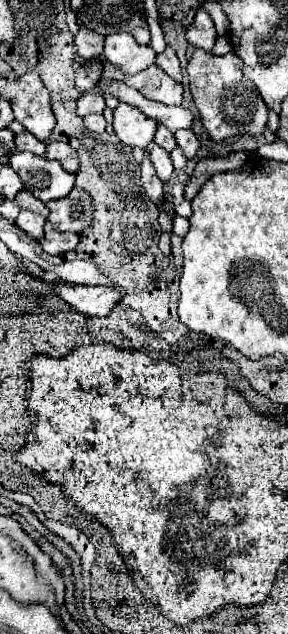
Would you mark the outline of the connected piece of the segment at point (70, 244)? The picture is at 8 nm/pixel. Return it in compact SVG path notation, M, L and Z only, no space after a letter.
M45 222L45 240L43 240L43 250L47 254L59 256L65 252L71 252L79 244L79 234L75 232L57 232L51 222Z

